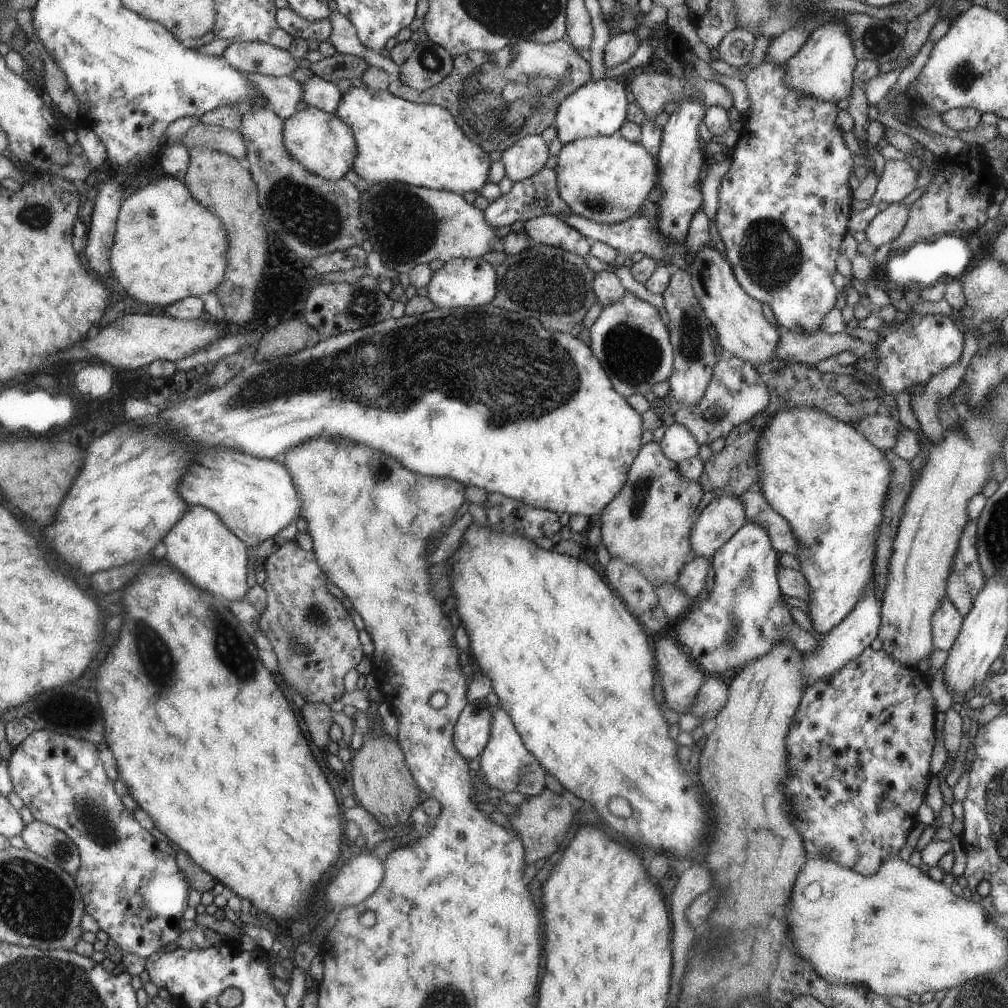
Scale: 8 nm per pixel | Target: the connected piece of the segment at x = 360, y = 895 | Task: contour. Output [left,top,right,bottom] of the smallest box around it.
[330,850,384,907]

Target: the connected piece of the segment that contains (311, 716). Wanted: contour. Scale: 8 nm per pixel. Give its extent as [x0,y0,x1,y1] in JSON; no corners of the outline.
[300,702,334,749]

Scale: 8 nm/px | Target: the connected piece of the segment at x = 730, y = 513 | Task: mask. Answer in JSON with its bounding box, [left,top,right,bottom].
[689,496,746,558]

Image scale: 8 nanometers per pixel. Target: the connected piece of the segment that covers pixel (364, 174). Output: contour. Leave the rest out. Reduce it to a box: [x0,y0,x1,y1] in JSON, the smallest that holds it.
[336,86,488,195]

